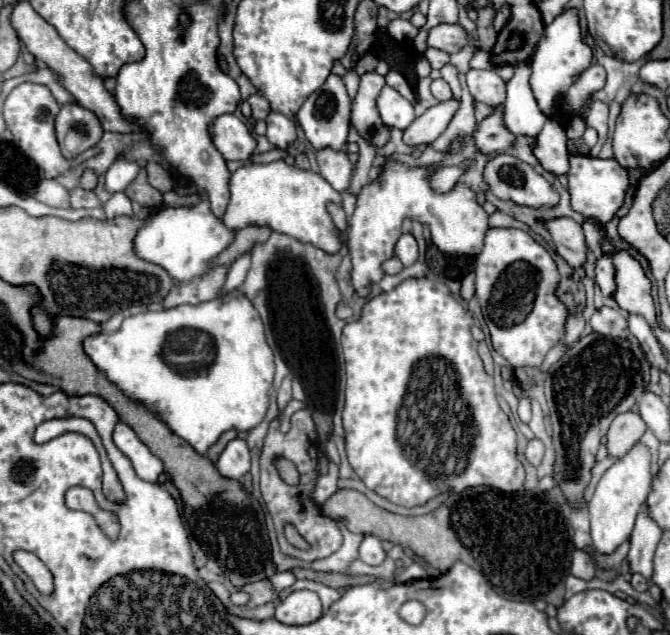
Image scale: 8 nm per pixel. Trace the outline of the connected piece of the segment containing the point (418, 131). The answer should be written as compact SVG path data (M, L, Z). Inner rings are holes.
M450 98L444 102L438 102L436 106L428 108L420 118L416 118L406 130L404 130L404 142L410 146L418 144L432 144L448 126L452 116L456 114L460 106L460 100Z

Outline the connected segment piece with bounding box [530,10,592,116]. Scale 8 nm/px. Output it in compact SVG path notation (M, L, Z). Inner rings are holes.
M566 10L550 26L546 26L546 34L536 44L534 60L532 60L530 88L532 88L532 94L534 94L540 110L546 116L550 116L556 110L556 106L564 98L566 90L572 86L572 82L578 78L578 74L584 72L590 64L592 64L592 50L582 40L580 26L578 26L578 14L576 14L576 10Z

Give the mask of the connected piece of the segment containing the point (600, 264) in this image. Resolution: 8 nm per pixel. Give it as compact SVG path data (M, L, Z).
M600 258L596 262L596 284L604 296L614 296L616 292L616 268L610 258Z

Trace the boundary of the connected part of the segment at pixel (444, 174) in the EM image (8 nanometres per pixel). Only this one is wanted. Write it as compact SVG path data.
M464 162L462 166L444 166L444 168L438 168L434 174L432 174L432 188L436 192L448 192L460 178L460 174L470 166L470 162Z

